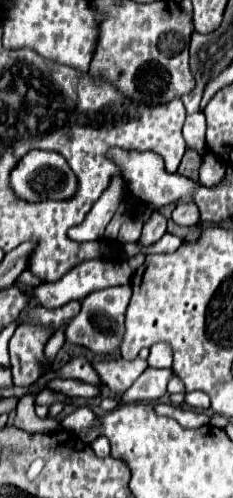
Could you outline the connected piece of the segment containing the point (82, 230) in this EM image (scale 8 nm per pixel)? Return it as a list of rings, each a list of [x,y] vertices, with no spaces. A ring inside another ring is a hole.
[[[114,178],[110,188],[102,194],[102,198],[94,204],[90,214],[80,226],[74,226],[68,232],[68,238],[74,242],[90,242],[90,240],[102,240],[104,228],[112,220],[114,212],[118,210],[120,202],[126,196],[126,182],[122,178]]]

